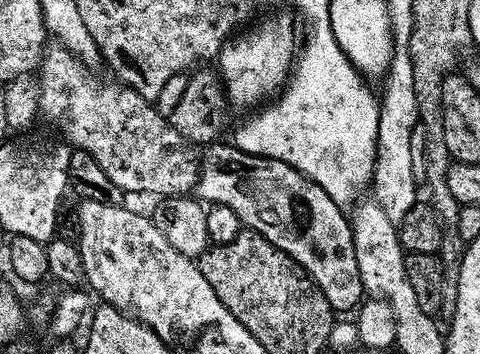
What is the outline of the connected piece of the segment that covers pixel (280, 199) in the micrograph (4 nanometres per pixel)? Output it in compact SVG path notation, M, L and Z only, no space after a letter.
M217 141L203 148L202 166L200 175L196 178L195 194L208 205L214 203L230 205L230 209L238 213L241 224L247 230L258 232L262 237L266 237L266 241L270 241L270 245L282 249L282 253L298 261L298 265L302 265L304 272L311 277L314 286L322 289L326 301L330 301L333 312L348 310L351 312L359 308L366 292L362 285L362 275L358 273L358 257L354 253L352 224L345 208L335 203L330 193L322 189L322 185L310 181L298 169L277 159L267 159L261 155L239 151L235 145L225 143Z

